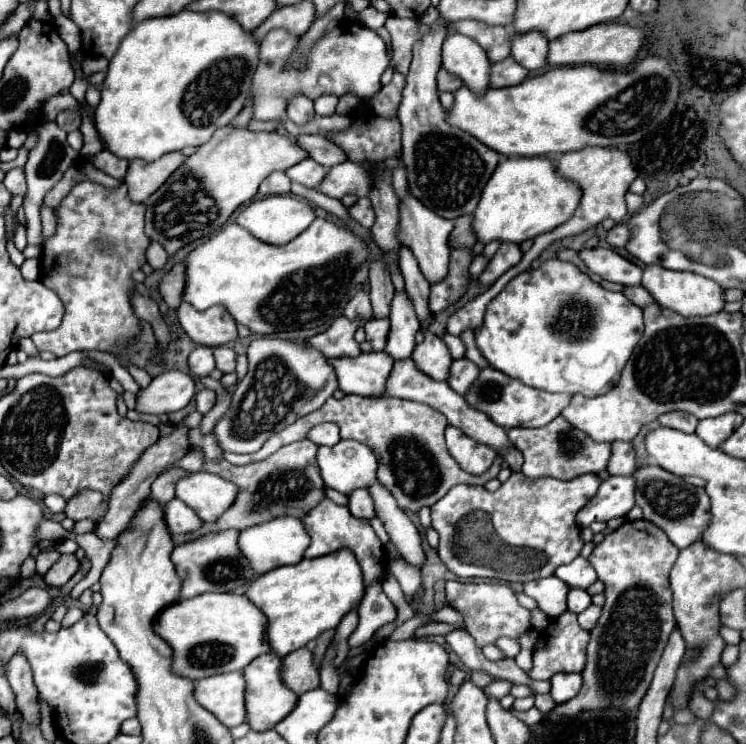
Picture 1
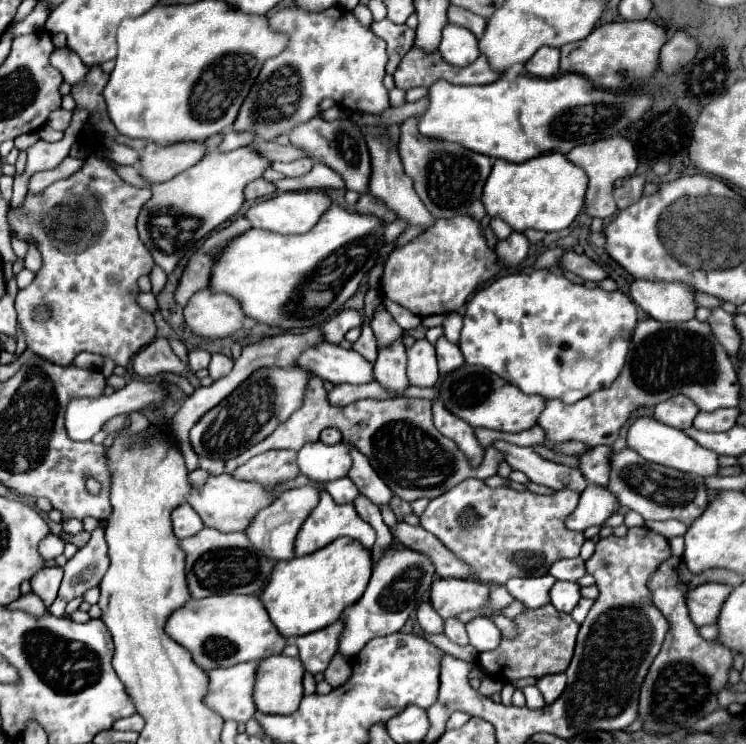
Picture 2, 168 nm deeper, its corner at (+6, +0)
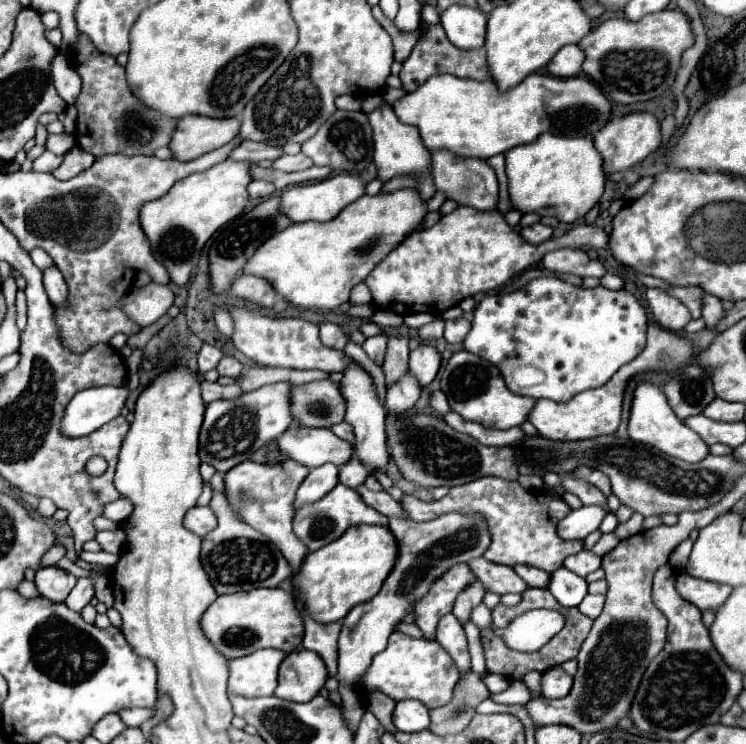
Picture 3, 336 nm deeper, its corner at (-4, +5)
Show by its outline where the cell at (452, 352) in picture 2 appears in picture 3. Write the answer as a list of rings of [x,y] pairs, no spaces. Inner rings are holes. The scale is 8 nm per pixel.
[[[460,316],[458,320],[448,320],[448,322],[446,322],[444,338],[446,338],[446,342],[450,342],[450,344],[458,344],[458,342],[464,342],[464,338],[466,338],[468,332],[470,332],[470,322]]]

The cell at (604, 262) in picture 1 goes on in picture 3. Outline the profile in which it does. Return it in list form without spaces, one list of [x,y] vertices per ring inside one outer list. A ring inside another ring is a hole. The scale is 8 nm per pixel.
[[[562,248],[562,250],[548,252],[542,258],[542,264],[550,272],[574,274],[574,276],[580,276],[580,278],[588,278],[588,276],[602,278],[606,274],[606,268],[602,266],[602,262],[592,260],[584,250]]]

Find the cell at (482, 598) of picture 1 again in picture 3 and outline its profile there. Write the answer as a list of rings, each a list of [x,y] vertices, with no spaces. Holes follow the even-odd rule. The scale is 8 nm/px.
[[[454,564],[454,568],[450,568],[446,576],[438,578],[430,586],[430,592],[422,600],[418,600],[418,604],[414,604],[414,620],[422,630],[424,638],[434,640],[438,618],[452,612],[456,596],[472,580],[474,580],[474,574],[470,572],[468,564]]]

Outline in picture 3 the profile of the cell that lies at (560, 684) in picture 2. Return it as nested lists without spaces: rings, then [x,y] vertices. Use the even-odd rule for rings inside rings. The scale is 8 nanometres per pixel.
[[[560,666],[548,668],[542,674],[542,696],[544,698],[564,698],[572,688],[572,676],[568,676]]]

